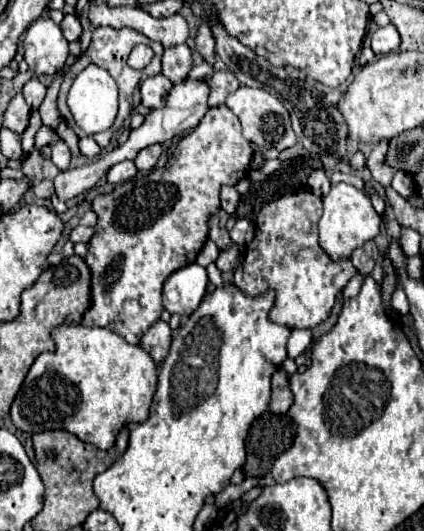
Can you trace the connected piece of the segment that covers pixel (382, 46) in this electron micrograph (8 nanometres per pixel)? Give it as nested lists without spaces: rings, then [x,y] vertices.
[[[393,24],[377,28],[371,36],[371,48],[375,54],[389,54],[401,46],[401,36]]]

